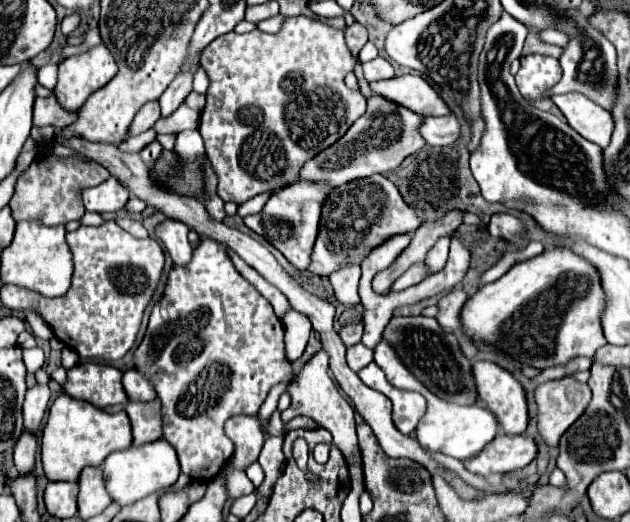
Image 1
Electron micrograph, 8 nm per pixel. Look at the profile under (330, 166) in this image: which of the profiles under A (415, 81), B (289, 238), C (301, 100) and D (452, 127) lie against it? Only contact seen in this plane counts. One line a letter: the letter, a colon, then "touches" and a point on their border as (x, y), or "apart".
A: touches (399, 104)
B: touches (317, 181)
C: touches (335, 142)
D: touches (420, 133)

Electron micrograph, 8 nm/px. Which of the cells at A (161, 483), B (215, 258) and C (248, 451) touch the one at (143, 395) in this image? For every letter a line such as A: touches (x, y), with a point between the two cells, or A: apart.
A: apart
B: touches (148, 380)
C: apart

